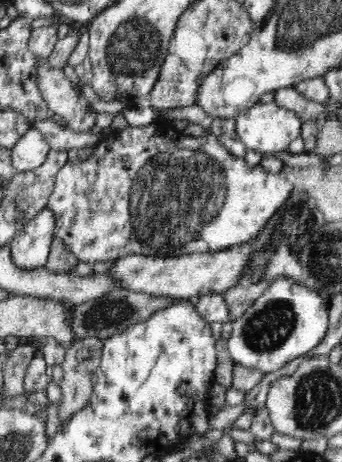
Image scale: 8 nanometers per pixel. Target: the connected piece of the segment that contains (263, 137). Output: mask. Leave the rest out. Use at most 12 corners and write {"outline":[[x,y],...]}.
{"outline":[[276,102],[239,112],[236,132],[246,148],[287,150],[303,117]]}

